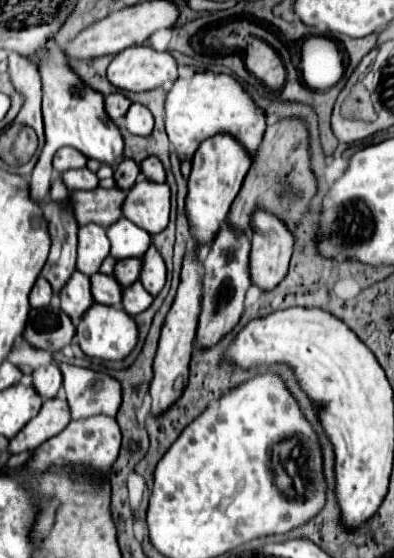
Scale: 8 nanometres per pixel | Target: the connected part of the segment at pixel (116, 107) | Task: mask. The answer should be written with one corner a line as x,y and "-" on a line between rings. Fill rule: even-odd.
114,93
104,99
104,109
112,121
118,121
120,117
124,117
130,105
132,105
132,101
128,97
124,97
122,93

